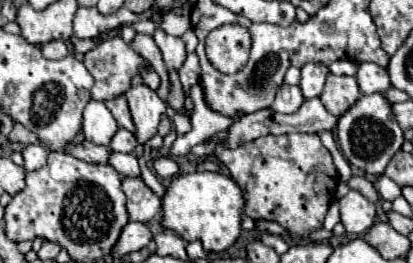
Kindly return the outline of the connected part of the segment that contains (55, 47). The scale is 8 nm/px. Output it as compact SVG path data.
M52 40L44 46L40 46L40 50L42 50L44 58L48 58L48 60L60 60L60 58L66 58L70 54L64 40Z

